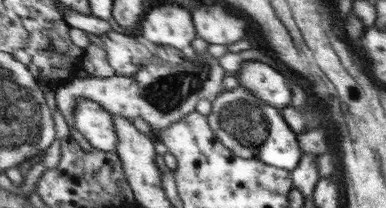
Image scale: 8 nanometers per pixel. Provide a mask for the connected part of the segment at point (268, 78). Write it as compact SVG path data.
M247 61L236 73L241 79L241 86L278 109L292 105L294 92L288 85L288 79L278 73L274 67L260 61Z

